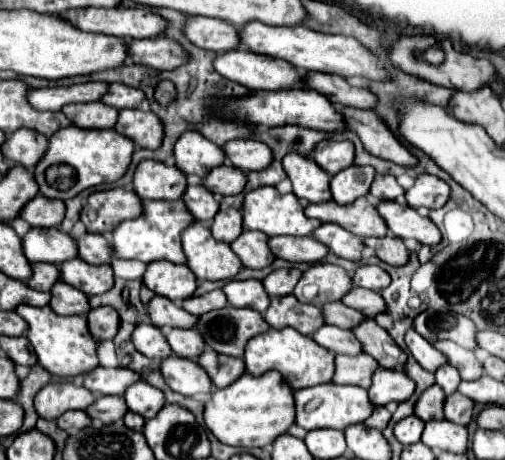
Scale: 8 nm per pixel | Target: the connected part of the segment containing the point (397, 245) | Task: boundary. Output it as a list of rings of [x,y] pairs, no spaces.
[[[385,235],[385,237],[377,237],[377,239],[369,237],[369,239],[363,239],[363,243],[367,247],[371,247],[375,251],[375,255],[389,265],[399,267],[399,265],[405,265],[409,259],[409,253],[399,237],[393,237],[393,235]]]

